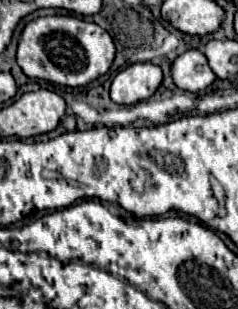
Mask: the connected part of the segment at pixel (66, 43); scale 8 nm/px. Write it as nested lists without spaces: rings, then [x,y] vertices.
[[[44,16],[28,22],[22,28],[16,62],[30,78],[76,88],[106,74],[114,60],[114,52],[116,48],[110,34],[98,24],[72,16]]]

